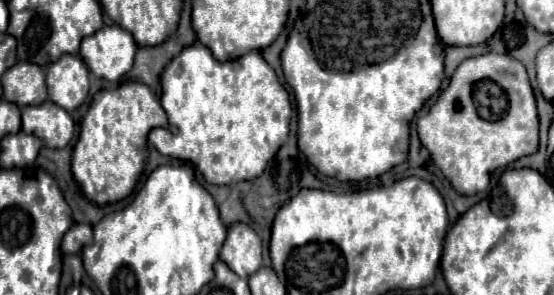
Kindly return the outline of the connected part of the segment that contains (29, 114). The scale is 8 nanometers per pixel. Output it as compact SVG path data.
M46 100L46 102L38 104L38 106L24 106L22 108L22 130L26 134L32 134L32 136L40 138L50 148L64 148L72 140L74 122L72 122L72 118L68 116L66 110L62 110L60 106L56 106L50 100Z

